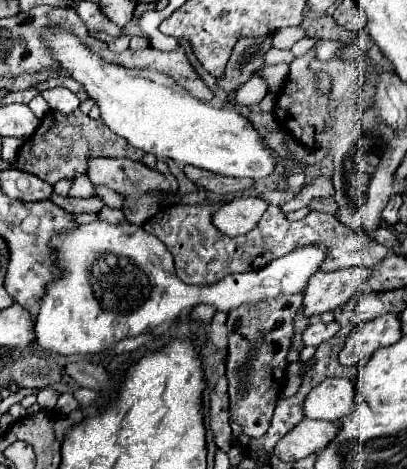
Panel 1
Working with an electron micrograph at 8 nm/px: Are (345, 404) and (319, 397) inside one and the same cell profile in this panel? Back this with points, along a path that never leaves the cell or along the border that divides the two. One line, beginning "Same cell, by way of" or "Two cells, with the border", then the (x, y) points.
Same cell, by way of (330, 411)

